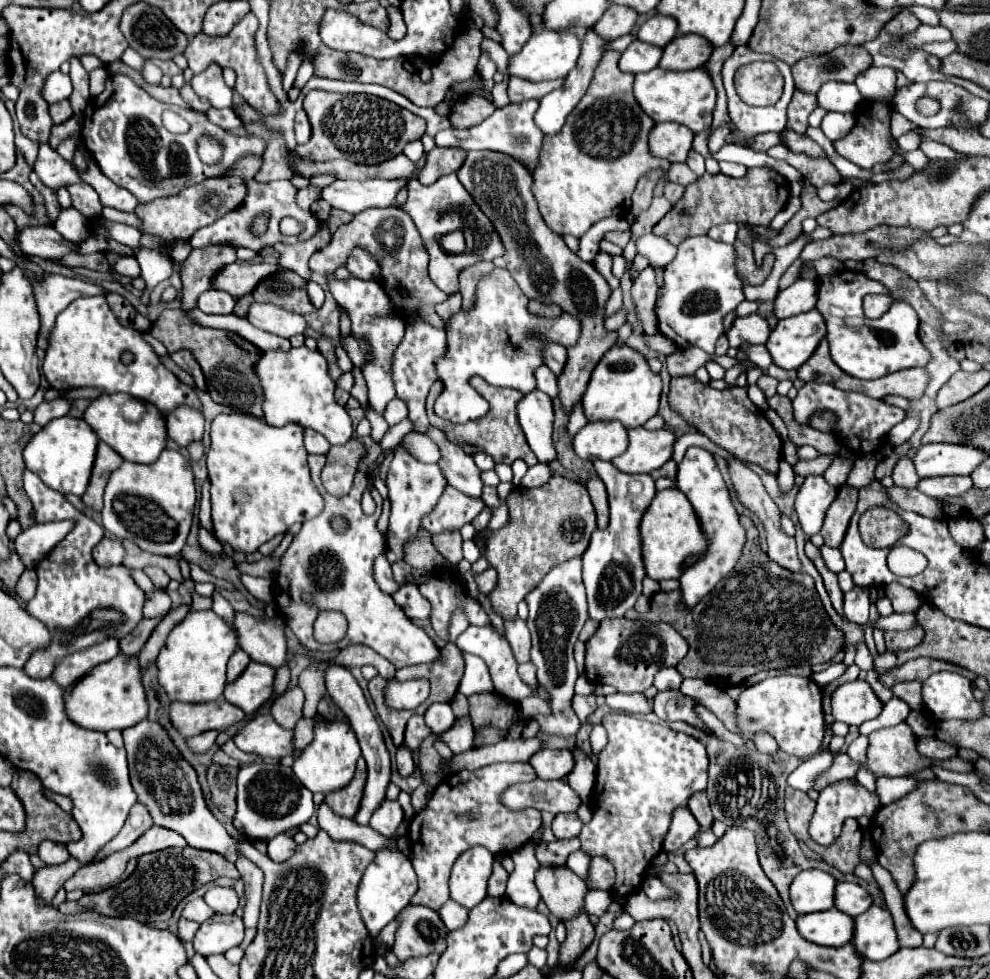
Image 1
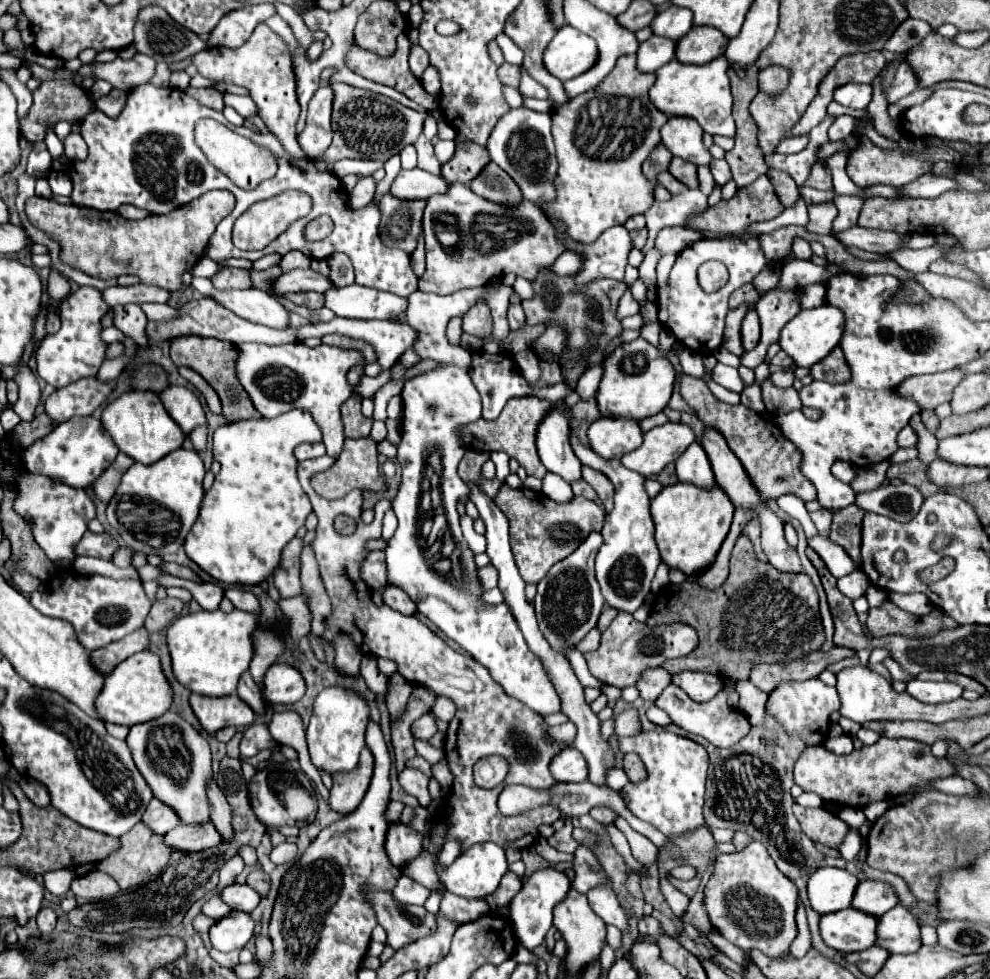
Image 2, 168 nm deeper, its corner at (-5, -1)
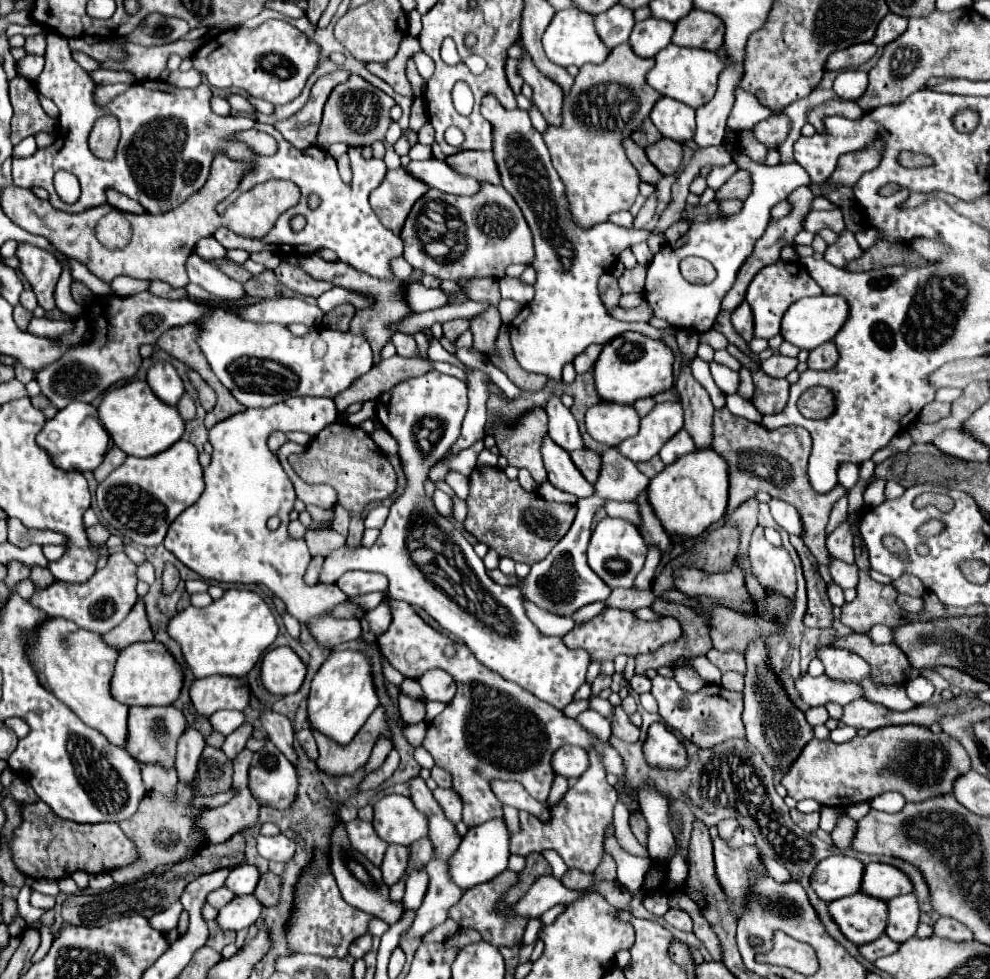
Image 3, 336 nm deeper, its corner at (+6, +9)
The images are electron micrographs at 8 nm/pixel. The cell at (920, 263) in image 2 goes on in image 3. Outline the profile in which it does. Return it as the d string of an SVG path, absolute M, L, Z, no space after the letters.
M845 229L839 233L839 239L827 247L825 251L825 261L829 261L835 267L845 267L849 261L853 261L857 255L861 255L863 251L859 249L855 235Z

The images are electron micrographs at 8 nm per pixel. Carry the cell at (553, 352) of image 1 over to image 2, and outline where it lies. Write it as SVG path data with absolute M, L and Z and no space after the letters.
M514 305L514 307L508 307L508 323L510 323L510 329L516 331L520 327L526 325L526 315L522 311L520 305Z

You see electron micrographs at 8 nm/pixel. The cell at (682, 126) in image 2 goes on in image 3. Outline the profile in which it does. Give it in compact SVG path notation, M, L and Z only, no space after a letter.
M661 97L655 103L651 121L663 133L663 137L675 139L679 143L691 139L695 133L695 109L671 97Z

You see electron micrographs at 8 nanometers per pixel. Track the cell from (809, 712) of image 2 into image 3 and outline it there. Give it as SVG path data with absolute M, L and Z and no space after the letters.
M825 673L819 675L819 677L803 675L797 681L797 689L799 689L803 701L809 703L811 707L825 705L827 701L847 705L849 701L855 701L855 699L863 697L863 687L859 683L831 679Z

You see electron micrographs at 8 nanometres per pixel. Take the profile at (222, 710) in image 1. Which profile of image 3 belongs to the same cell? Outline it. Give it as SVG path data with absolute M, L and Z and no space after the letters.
M211 675L191 685L191 701L197 713L211 717L219 709L243 711L249 705L251 687L245 679Z

